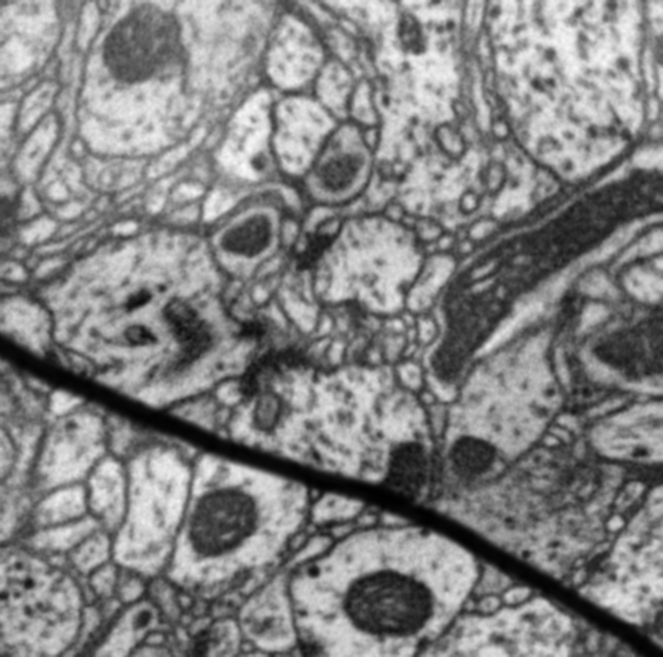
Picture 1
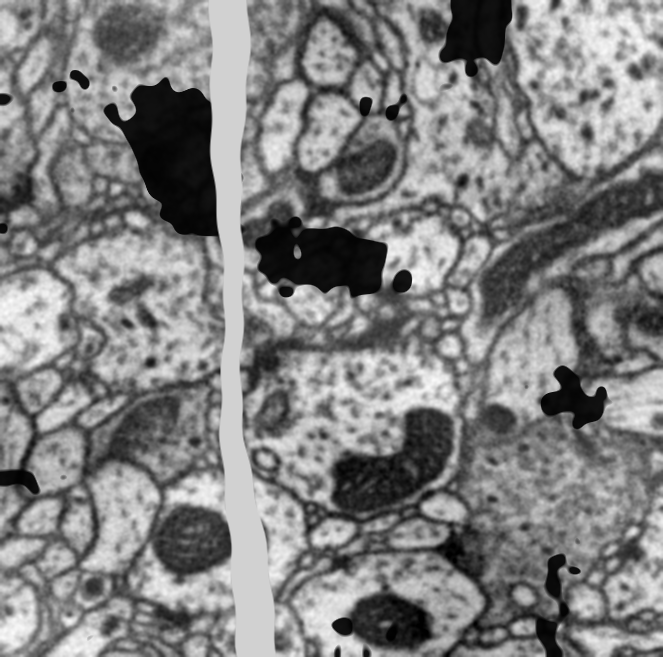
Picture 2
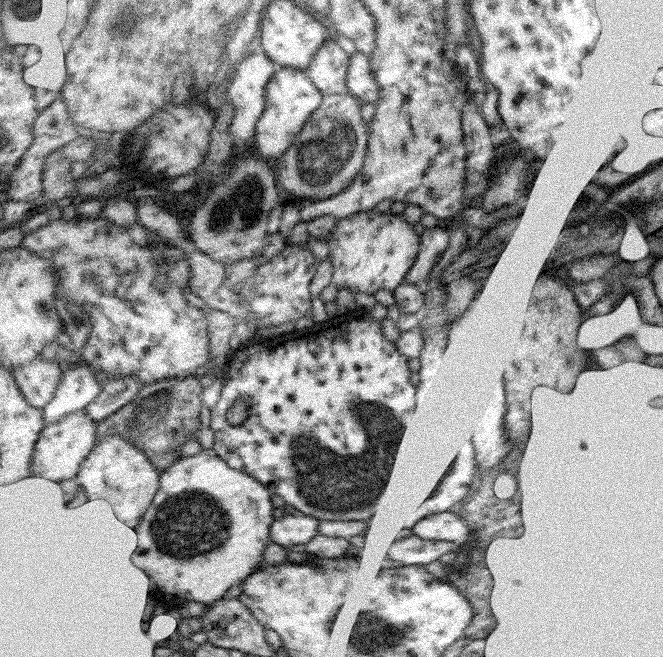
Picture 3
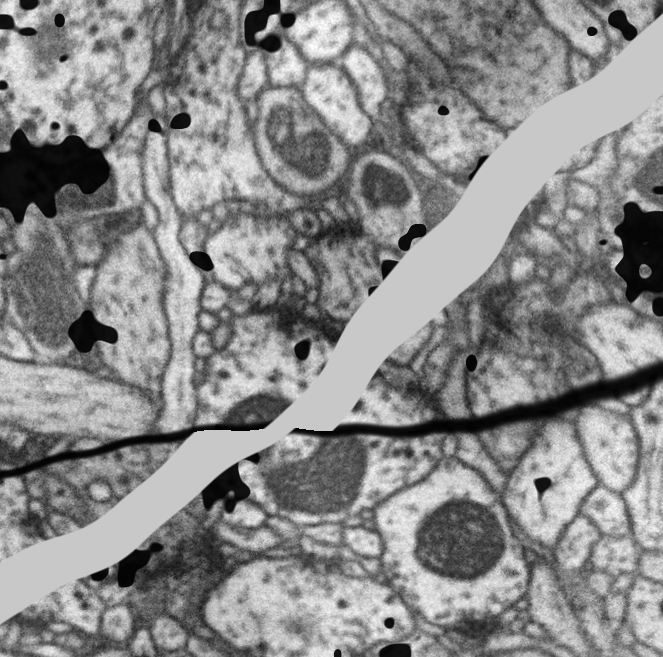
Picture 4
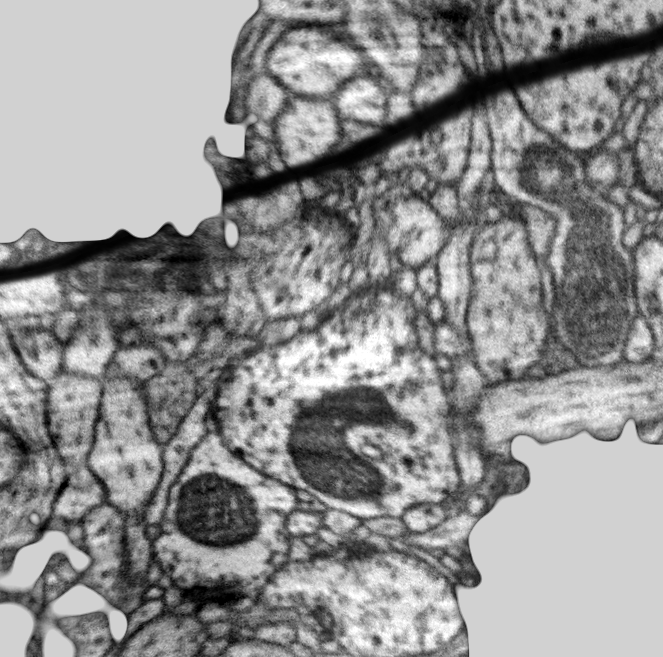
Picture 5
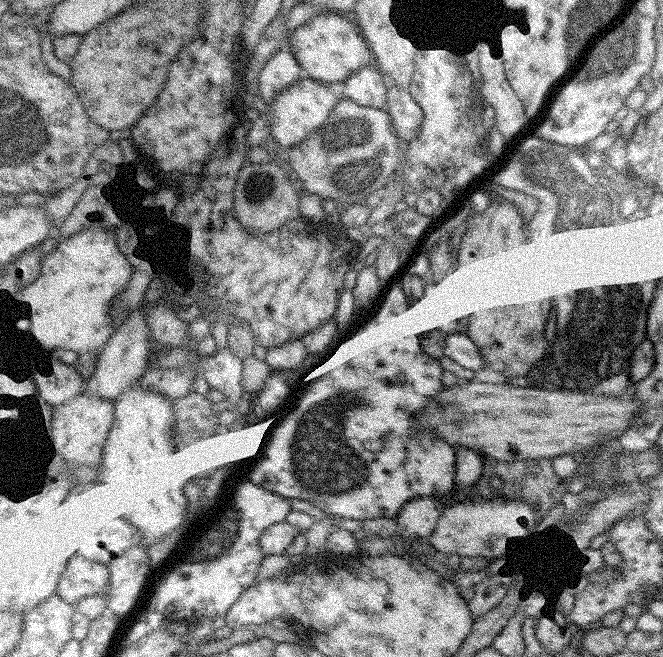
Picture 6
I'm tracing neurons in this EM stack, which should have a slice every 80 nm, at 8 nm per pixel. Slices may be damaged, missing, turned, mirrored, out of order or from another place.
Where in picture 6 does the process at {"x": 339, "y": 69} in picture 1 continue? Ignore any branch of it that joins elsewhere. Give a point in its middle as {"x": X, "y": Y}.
{"x": 366, "y": 89}

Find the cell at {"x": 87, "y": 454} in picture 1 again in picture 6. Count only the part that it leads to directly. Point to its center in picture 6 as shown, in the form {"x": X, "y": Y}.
{"x": 80, "y": 429}

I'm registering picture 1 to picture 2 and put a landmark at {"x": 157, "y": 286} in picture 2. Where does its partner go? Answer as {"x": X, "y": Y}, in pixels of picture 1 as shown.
{"x": 153, "y": 297}

